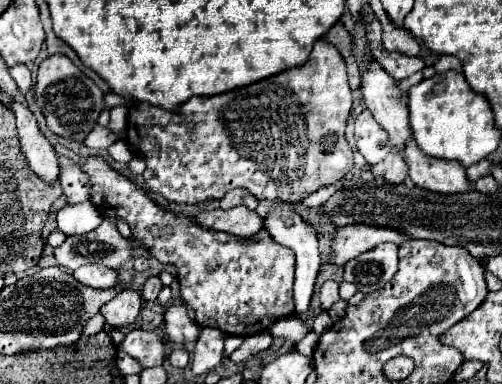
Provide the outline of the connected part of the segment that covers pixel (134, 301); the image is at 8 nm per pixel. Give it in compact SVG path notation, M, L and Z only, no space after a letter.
M122 290L118 292L104 308L100 308L100 314L106 318L106 322L114 328L132 326L142 310L142 298L136 290Z

